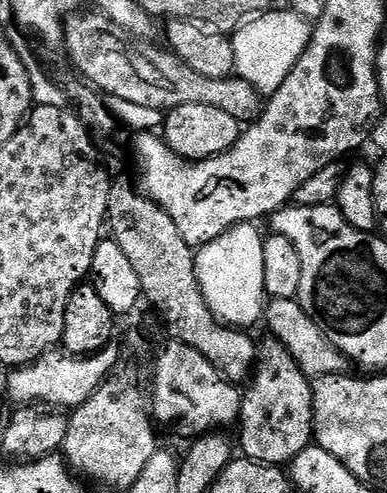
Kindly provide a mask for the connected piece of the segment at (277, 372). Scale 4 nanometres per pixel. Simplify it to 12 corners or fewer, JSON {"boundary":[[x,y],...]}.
{"boundary":[[269,336],[237,423],[240,453],[292,463],[313,440],[310,379]]}

